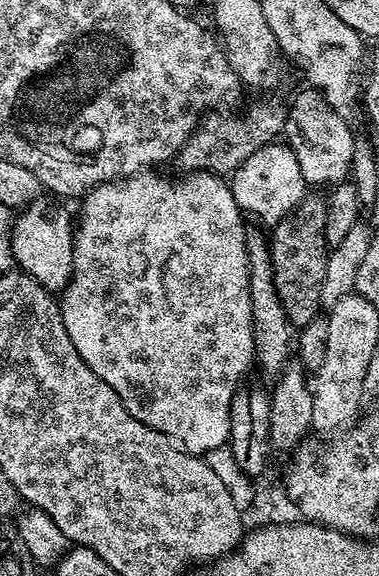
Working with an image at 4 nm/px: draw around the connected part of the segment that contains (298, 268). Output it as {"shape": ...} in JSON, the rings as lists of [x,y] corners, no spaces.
{"shape":[[[309,195],[271,229],[275,291],[279,295],[279,303],[283,303],[283,311],[287,311],[287,319],[297,331],[314,321],[323,309],[320,288],[331,252],[330,246],[325,244],[327,211],[324,196]]]}

